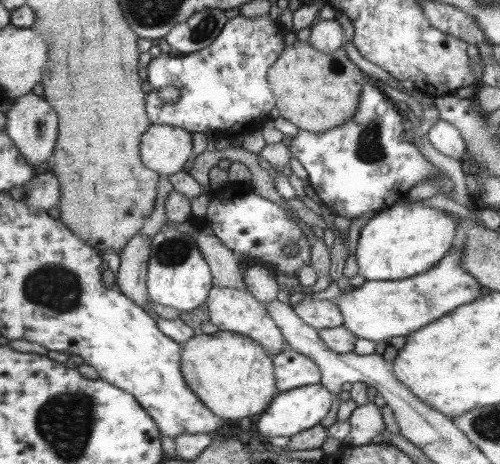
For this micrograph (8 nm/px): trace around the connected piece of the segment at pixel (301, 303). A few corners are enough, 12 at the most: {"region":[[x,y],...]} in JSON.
{"region":[[295,298],[294,313],[317,330],[340,327],[333,301]]}

